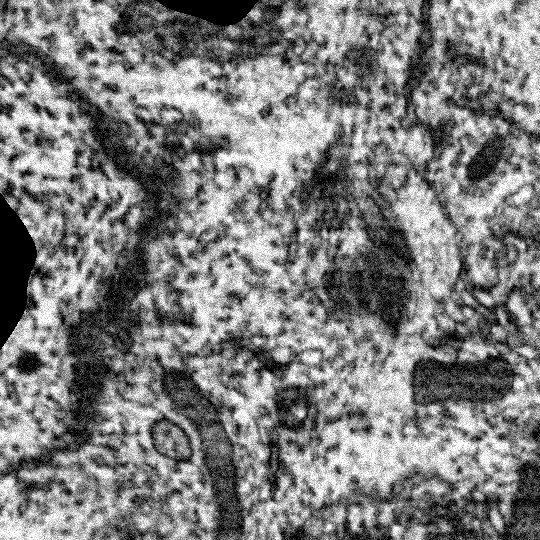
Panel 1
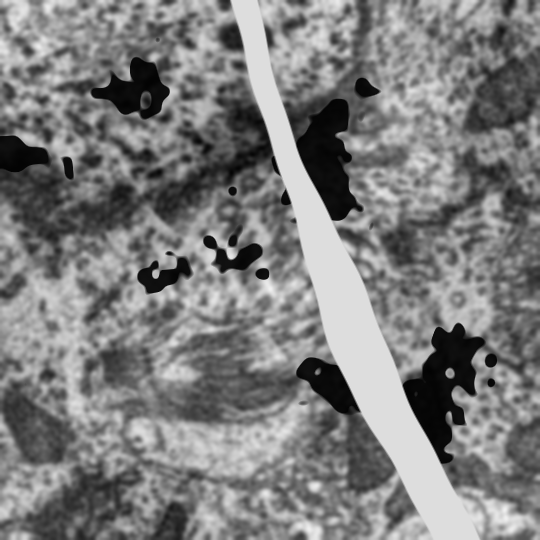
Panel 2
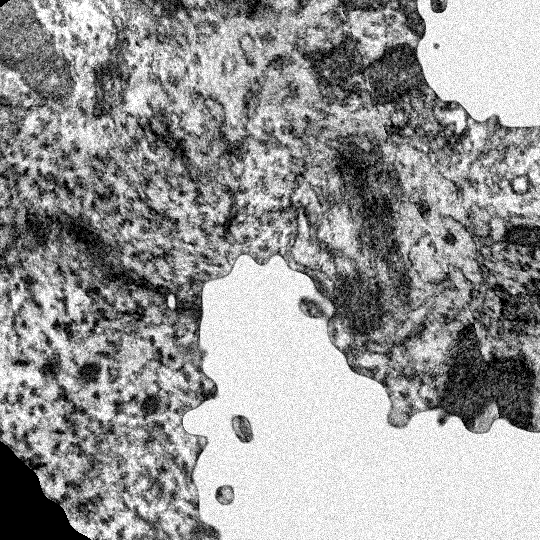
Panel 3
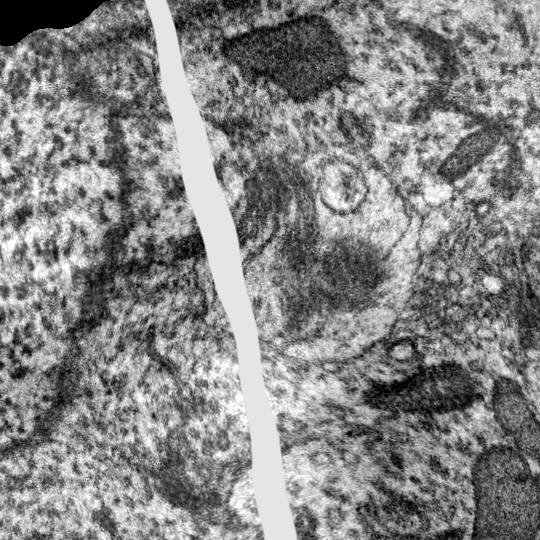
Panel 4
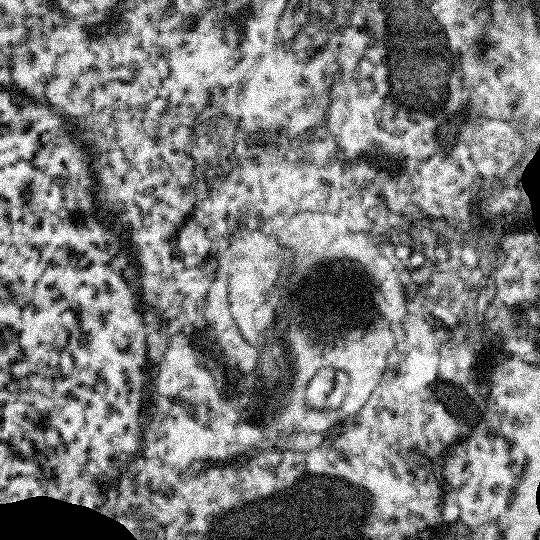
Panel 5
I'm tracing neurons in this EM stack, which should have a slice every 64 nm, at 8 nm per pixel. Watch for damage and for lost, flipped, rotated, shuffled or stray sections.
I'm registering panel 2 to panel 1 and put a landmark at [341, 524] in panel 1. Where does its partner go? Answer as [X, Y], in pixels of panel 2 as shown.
[518, 270]

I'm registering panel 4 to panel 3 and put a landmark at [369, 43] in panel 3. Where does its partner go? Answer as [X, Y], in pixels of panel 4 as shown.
[455, 429]

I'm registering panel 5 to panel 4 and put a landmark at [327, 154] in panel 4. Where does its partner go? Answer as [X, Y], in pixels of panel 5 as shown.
[317, 421]

